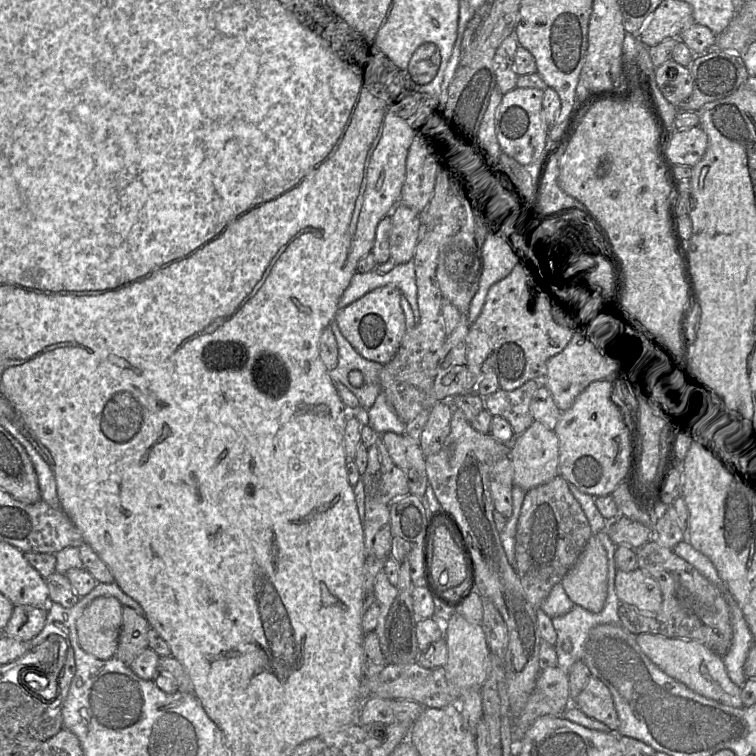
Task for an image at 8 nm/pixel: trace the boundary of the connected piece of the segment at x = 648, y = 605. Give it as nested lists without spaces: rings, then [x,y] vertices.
[[[640,568],[629,572],[617,570],[615,590],[621,603],[633,606],[640,612],[656,614],[661,609],[659,584]]]

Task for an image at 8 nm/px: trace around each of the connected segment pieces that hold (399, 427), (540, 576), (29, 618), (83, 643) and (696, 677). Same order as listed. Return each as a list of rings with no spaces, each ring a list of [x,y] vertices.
[[[380,391],[369,410],[362,406],[352,408],[352,415],[363,425],[369,425],[378,434],[394,432],[403,434],[406,424],[396,415]]]
[[[560,474],[526,492],[516,529],[515,571],[534,608],[539,609],[553,586],[574,566],[592,534],[583,509]]]
[[[30,605],[14,606],[13,613],[4,629],[4,636],[30,642],[44,628],[47,608]]]
[[[114,596],[95,598],[76,621],[80,648],[100,660],[116,657],[123,605]]]
[[[649,633],[637,635],[636,641],[642,652],[659,669],[692,691],[734,708],[744,707],[741,700],[742,688],[729,678],[722,657],[703,644],[695,640],[667,638]]]

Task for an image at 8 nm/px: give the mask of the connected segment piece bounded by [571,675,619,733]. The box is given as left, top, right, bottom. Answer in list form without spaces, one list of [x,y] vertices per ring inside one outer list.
[[[590,675],[584,689],[571,705],[576,706],[587,717],[605,724],[610,731],[618,731],[619,718],[612,694],[598,678]]]

